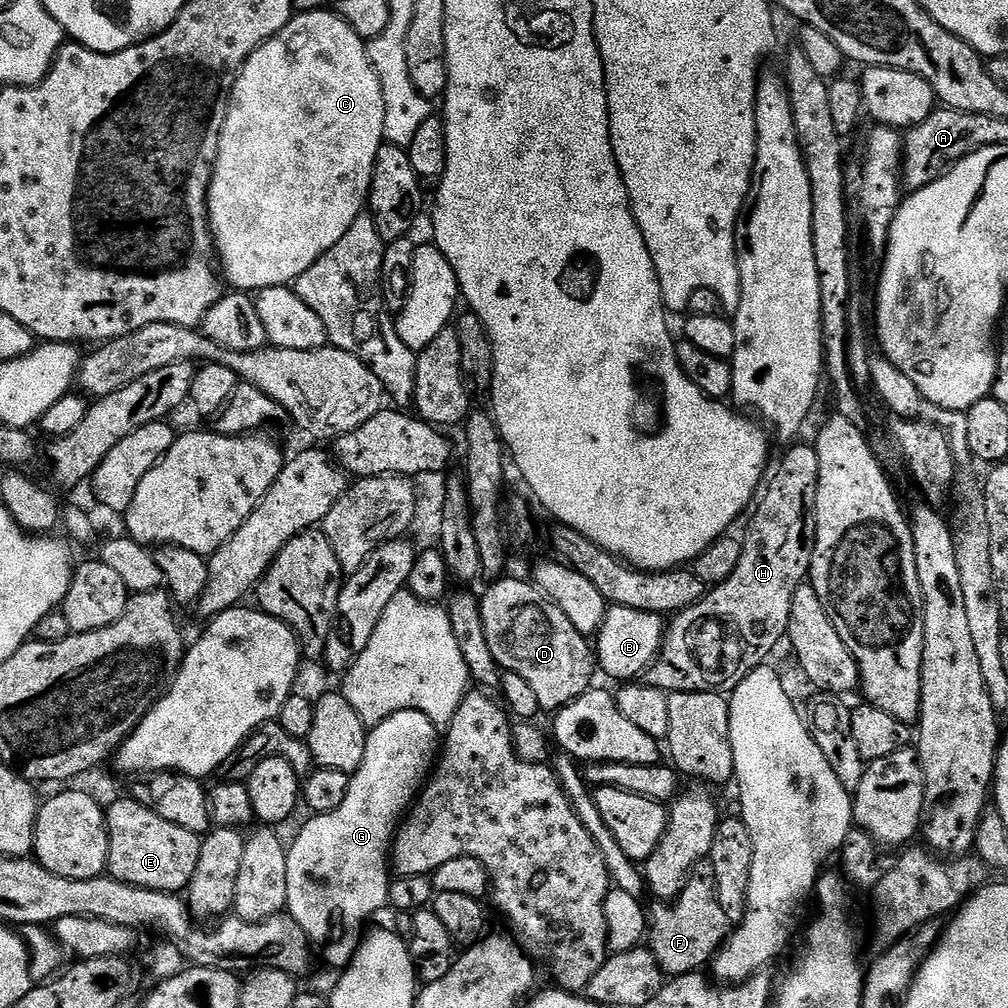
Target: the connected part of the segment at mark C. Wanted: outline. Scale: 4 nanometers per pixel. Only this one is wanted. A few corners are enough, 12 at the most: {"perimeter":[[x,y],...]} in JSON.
{"perimeter":[[293,15],[237,72],[208,183],[223,279],[310,270],[385,143],[366,41]]}

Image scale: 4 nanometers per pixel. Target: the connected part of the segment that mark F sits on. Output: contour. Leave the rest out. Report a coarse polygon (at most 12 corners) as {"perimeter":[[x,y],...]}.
{"perimeter":[[711,863],[650,924],[665,977],[701,971],[730,935]]}

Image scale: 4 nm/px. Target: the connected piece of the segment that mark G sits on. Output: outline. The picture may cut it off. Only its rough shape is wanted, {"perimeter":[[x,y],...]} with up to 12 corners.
{"perimeter":[[411,708],[287,849],[287,915],[347,961],[438,759]]}

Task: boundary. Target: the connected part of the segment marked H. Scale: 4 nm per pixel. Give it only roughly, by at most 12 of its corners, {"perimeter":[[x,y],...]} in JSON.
{"perimeter":[[818,454],[767,481],[738,567],[671,617],[646,683],[731,694],[809,579]]}

